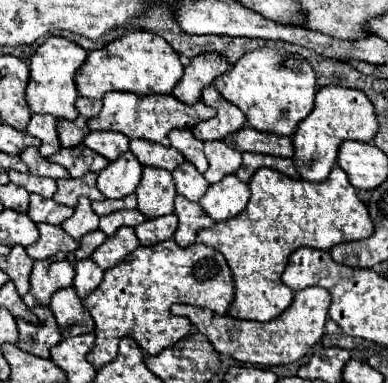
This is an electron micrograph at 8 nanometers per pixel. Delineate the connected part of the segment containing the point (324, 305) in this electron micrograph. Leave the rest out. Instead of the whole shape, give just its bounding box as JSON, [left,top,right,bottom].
[172,286,330,366]

